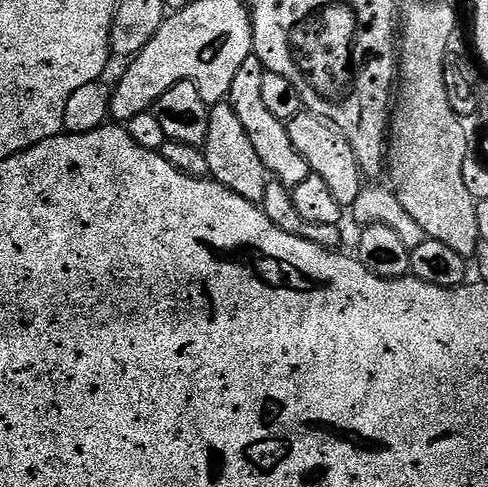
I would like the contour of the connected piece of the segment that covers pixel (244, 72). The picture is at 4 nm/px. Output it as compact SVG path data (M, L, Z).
M249 56L247 62L239 66L239 74L235 74L235 82L231 82L227 102L235 110L243 130L247 130L247 138L251 138L251 143L255 146L259 159L263 161L266 173L272 179L278 180L284 188L291 190L299 186L299 182L307 182L311 173L307 162L303 162L303 154L299 154L299 150L295 150L295 145L291 143L291 134L286 121L275 118L275 114L270 114L263 102L262 87L265 74L263 62L259 62L257 56Z

